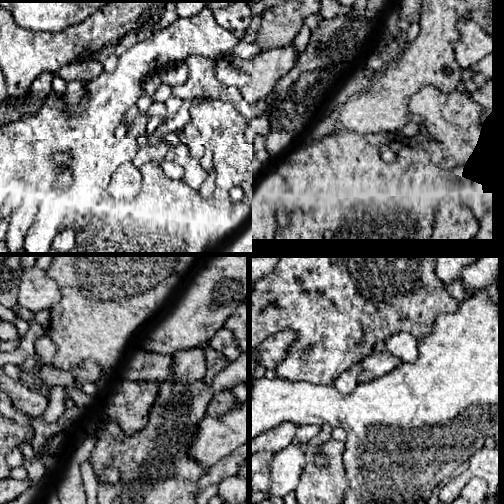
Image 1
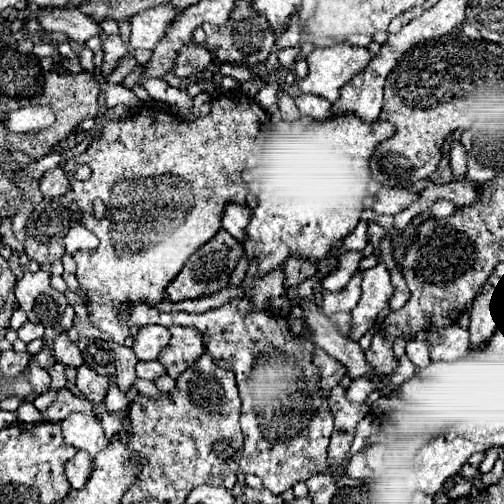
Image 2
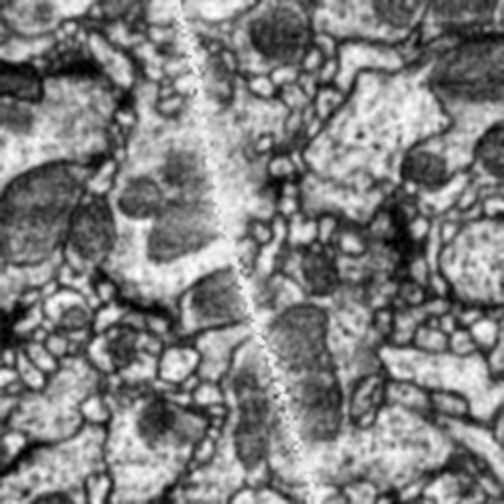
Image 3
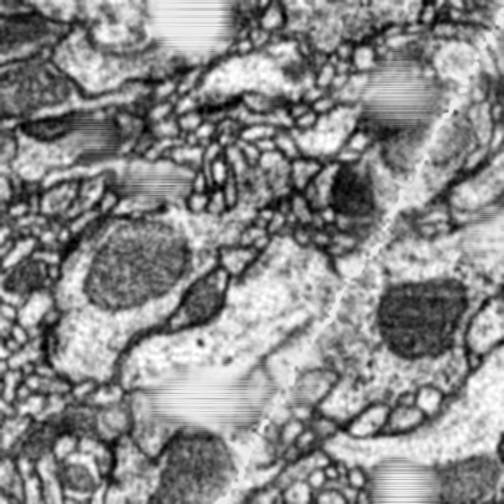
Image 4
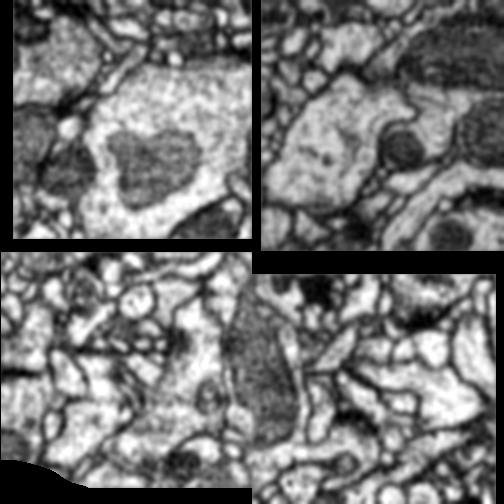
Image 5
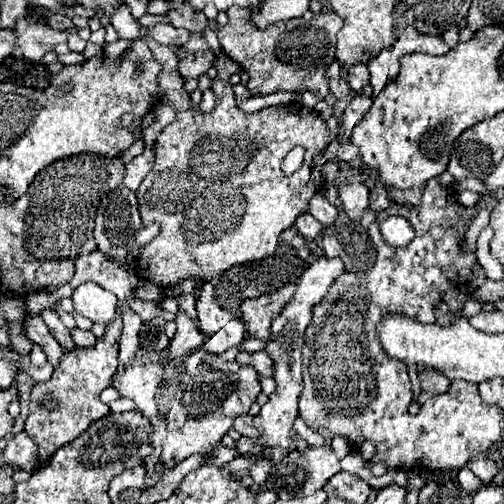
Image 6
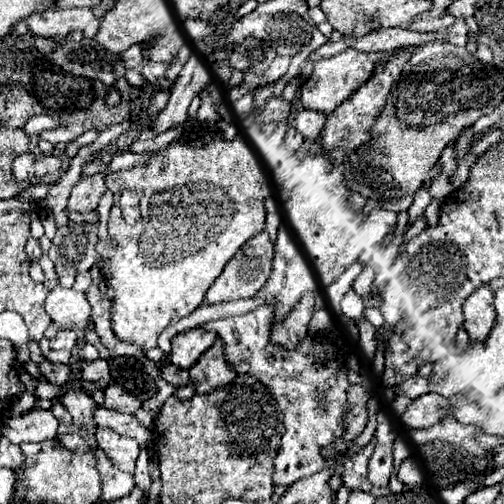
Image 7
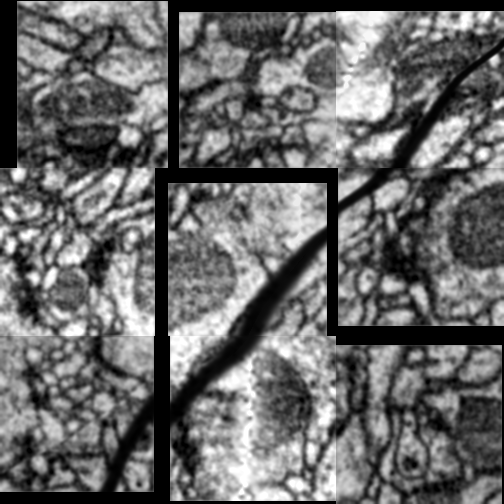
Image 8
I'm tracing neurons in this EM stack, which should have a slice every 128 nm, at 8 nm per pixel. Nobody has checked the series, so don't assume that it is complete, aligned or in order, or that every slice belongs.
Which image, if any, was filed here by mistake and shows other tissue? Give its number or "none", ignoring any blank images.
none

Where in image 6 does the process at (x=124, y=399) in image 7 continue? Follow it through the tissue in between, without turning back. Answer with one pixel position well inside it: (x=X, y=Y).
(x=187, y=339)

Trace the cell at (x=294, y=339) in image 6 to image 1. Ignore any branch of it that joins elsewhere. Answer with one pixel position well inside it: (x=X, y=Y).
(x=160, y=479)

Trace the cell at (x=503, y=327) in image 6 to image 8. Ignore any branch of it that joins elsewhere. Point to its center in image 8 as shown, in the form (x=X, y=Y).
(x=409, y=382)

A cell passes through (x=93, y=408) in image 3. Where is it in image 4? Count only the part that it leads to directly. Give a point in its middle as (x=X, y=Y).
(x=78, y=474)

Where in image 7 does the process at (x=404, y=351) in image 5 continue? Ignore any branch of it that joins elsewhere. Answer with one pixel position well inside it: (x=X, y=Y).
(x=417, y=386)

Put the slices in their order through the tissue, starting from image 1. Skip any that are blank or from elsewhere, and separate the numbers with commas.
1, 4, 8, 7, 2, 5, 3, 6

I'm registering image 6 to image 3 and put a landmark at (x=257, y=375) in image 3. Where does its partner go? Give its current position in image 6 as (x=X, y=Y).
(x=292, y=345)

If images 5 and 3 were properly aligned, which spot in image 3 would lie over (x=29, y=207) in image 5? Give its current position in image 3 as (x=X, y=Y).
(x=51, y=273)

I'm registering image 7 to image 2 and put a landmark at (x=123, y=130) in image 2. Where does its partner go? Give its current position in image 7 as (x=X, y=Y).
(x=164, y=138)

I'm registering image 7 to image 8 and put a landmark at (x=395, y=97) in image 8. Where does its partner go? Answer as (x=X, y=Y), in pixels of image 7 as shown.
(x=357, y=82)

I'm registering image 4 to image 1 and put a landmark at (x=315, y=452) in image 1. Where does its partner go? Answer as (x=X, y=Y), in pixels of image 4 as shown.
(x=327, y=497)

